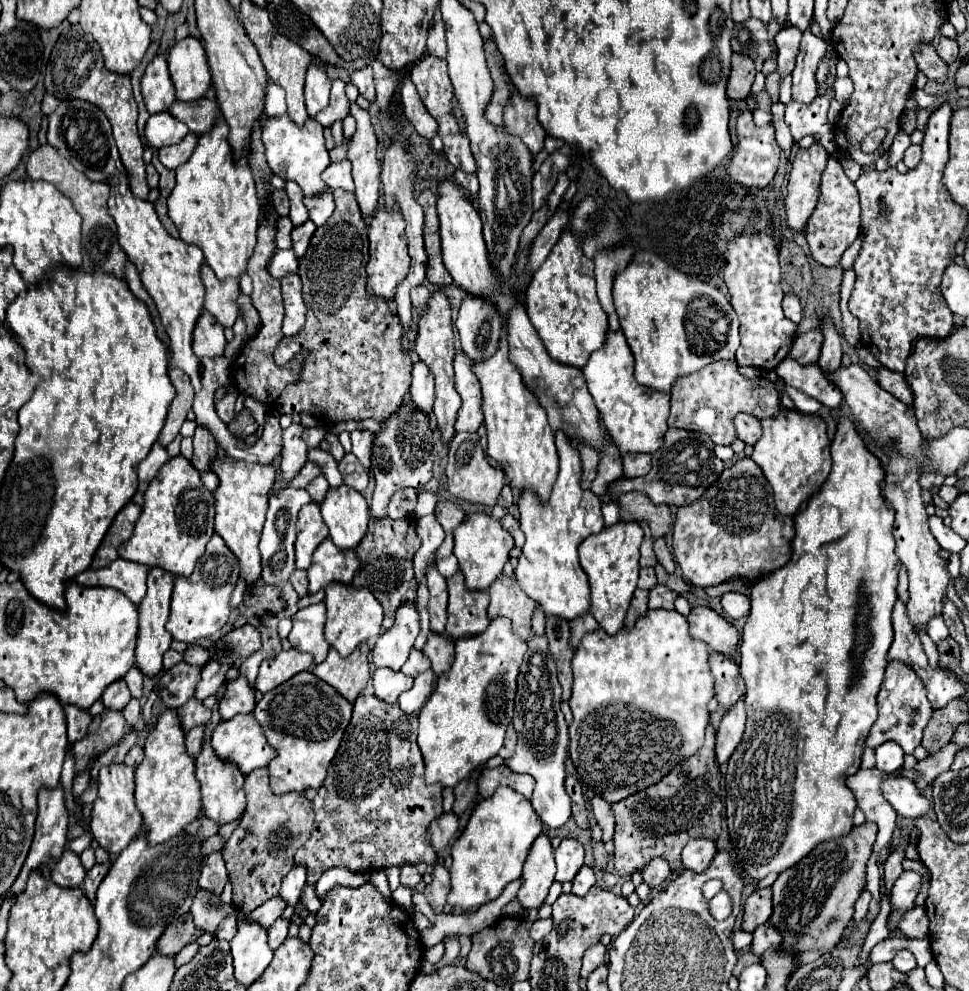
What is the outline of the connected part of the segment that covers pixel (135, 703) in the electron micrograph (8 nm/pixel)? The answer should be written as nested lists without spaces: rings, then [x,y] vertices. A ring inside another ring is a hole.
[[[132,699],[128,705],[126,705],[126,711],[122,711],[122,715],[126,717],[126,721],[134,727],[140,719],[140,701],[138,699]]]

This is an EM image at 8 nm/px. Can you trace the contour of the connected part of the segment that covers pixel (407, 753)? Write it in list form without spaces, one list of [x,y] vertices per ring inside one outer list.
[[[360,695],[354,701],[352,721],[344,733],[342,745],[328,767],[328,777],[322,787],[306,789],[304,795],[312,801],[316,821],[310,841],[296,853],[296,863],[306,865],[308,883],[316,883],[320,875],[334,867],[344,865],[352,871],[372,871],[386,867],[402,867],[406,863],[434,865],[438,855],[428,839],[428,825],[434,817],[442,815],[442,785],[424,783],[424,759],[416,743],[418,715],[404,713],[398,703],[378,701],[374,695]]]

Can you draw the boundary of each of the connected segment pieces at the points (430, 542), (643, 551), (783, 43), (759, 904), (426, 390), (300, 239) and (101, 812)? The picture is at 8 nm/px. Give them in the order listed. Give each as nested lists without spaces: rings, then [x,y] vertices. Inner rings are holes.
[[[434,515],[418,517],[418,537],[422,541],[422,547],[418,549],[418,553],[414,557],[414,571],[416,571],[416,579],[420,581],[424,575],[426,557],[438,549],[438,545],[442,543],[442,537],[444,537],[444,531]]]
[[[642,521],[640,527],[644,529],[644,541],[642,541],[642,547],[640,547],[640,565],[642,567],[654,567],[658,561],[656,561],[656,555],[654,555],[654,549],[652,549],[652,535],[650,535],[650,527]]]
[[[784,27],[776,35],[776,45],[778,45],[778,69],[766,77],[766,89],[772,99],[778,99],[778,83],[786,73],[792,73],[796,55],[798,55],[798,45],[800,45],[802,31],[794,27]]]
[[[758,889],[754,891],[746,903],[744,903],[744,917],[742,917],[742,929],[754,931],[758,925],[766,923],[772,915],[772,889]]]
[[[422,361],[414,363],[414,369],[412,369],[410,399],[424,413],[432,413],[432,405],[434,405],[434,377],[432,377],[430,369],[426,365],[422,365]]]
[[[306,221],[292,229],[292,249],[294,249],[296,257],[302,257],[302,253],[306,253],[314,229],[316,229],[316,225],[312,221]]]
[[[108,765],[100,769],[98,775],[98,797],[94,801],[92,809],[92,823],[90,831],[94,833],[94,839],[104,847],[108,853],[118,855],[140,831],[142,831],[142,813],[136,809],[134,803],[134,769],[128,765]]]

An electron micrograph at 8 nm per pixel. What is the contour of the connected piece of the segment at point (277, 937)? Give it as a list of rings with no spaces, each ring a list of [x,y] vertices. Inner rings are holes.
[[[280,917],[280,919],[268,929],[268,945],[270,945],[272,949],[278,949],[278,947],[284,943],[284,939],[288,937],[288,925],[290,925],[290,921]]]

